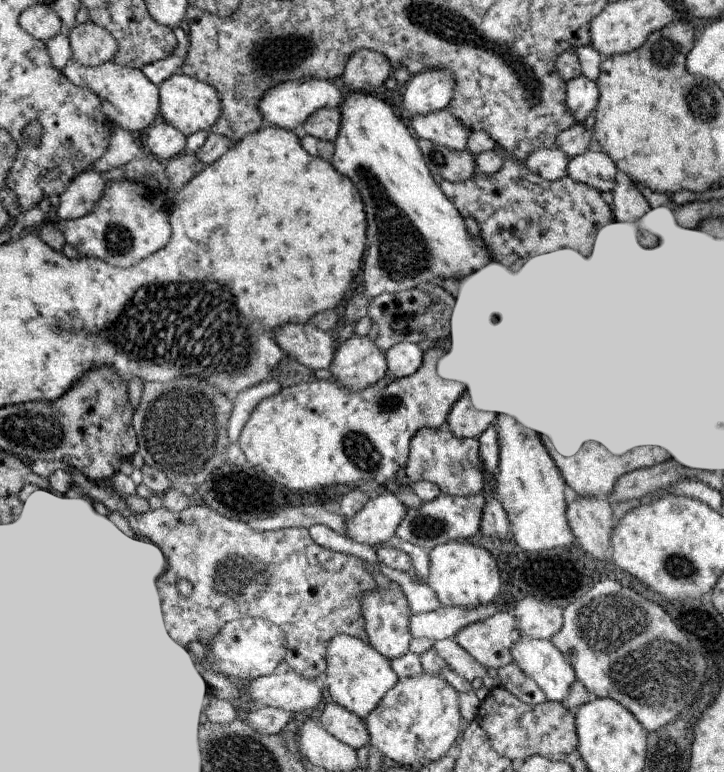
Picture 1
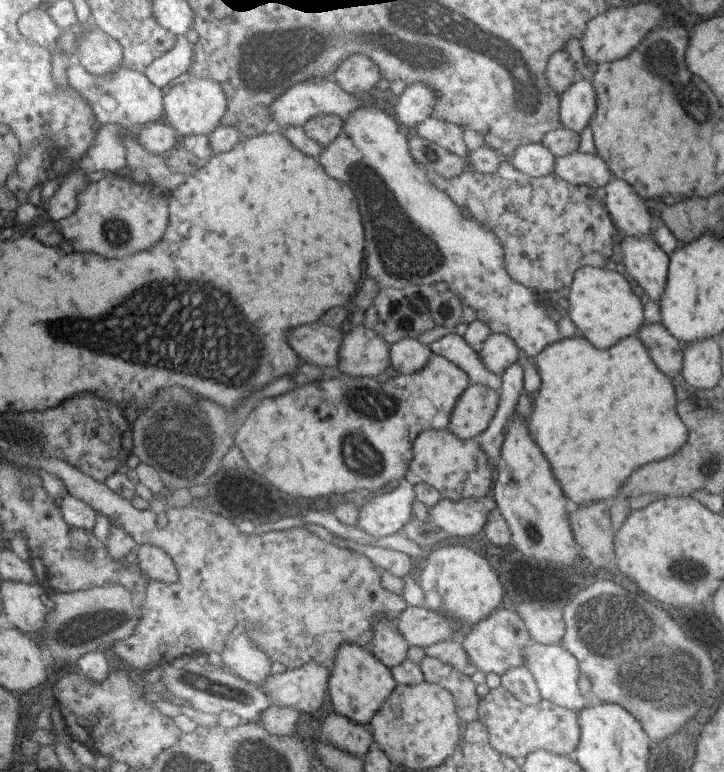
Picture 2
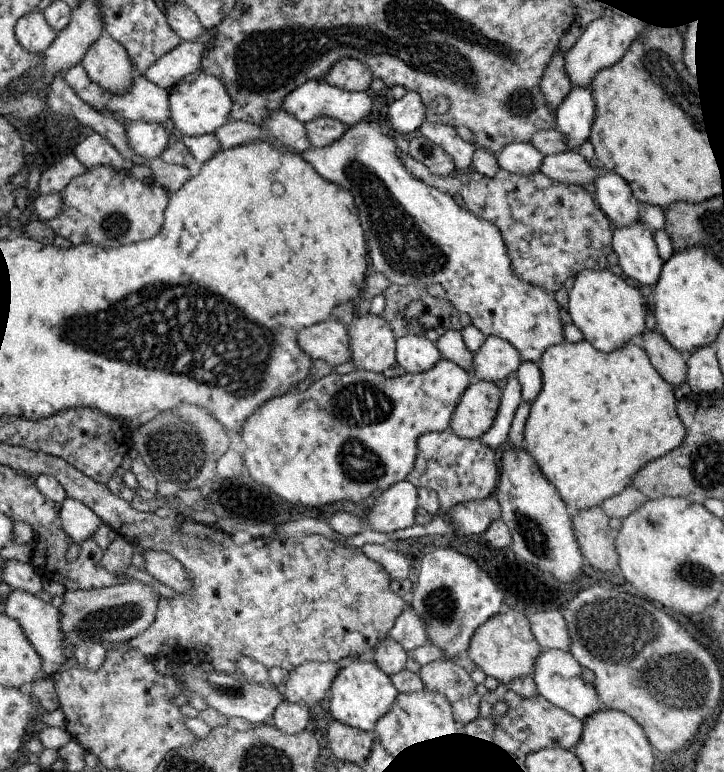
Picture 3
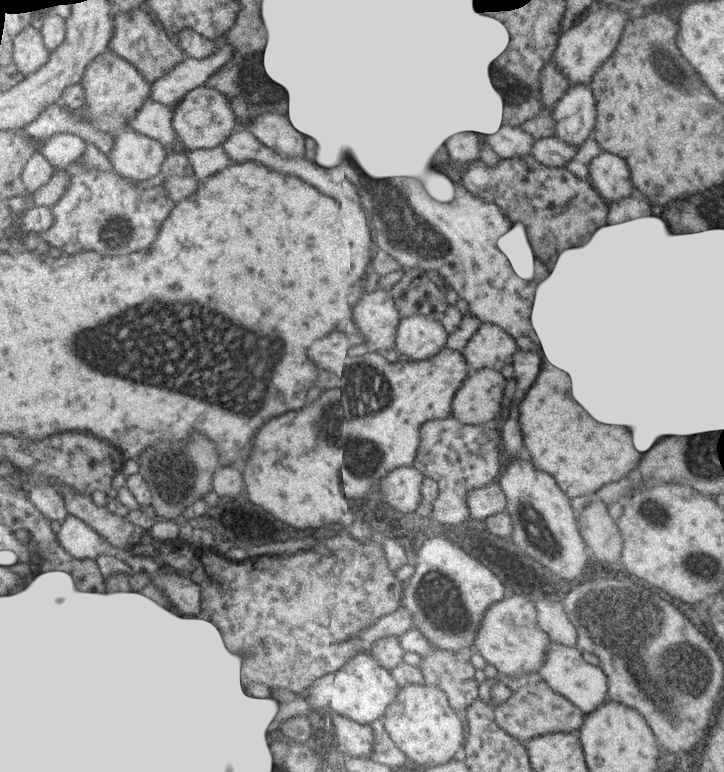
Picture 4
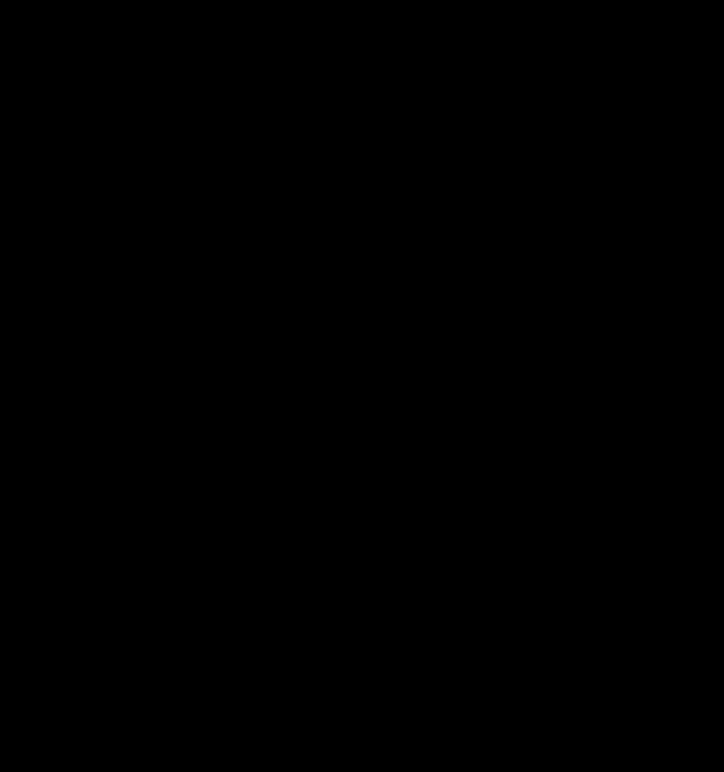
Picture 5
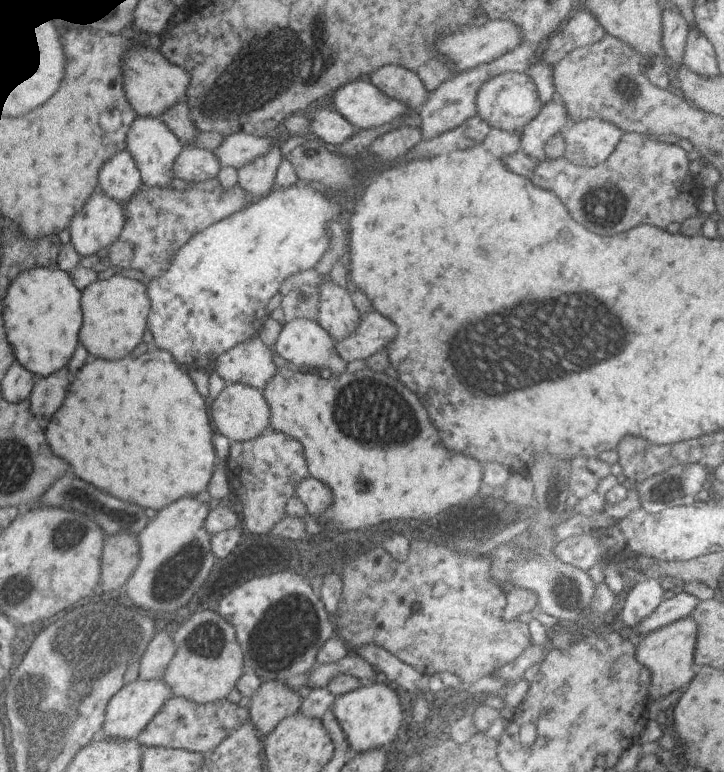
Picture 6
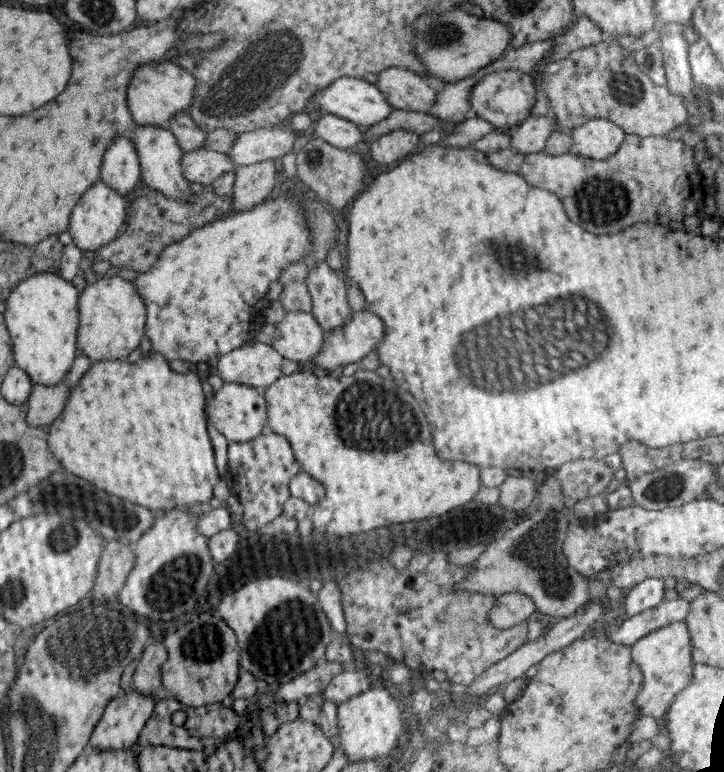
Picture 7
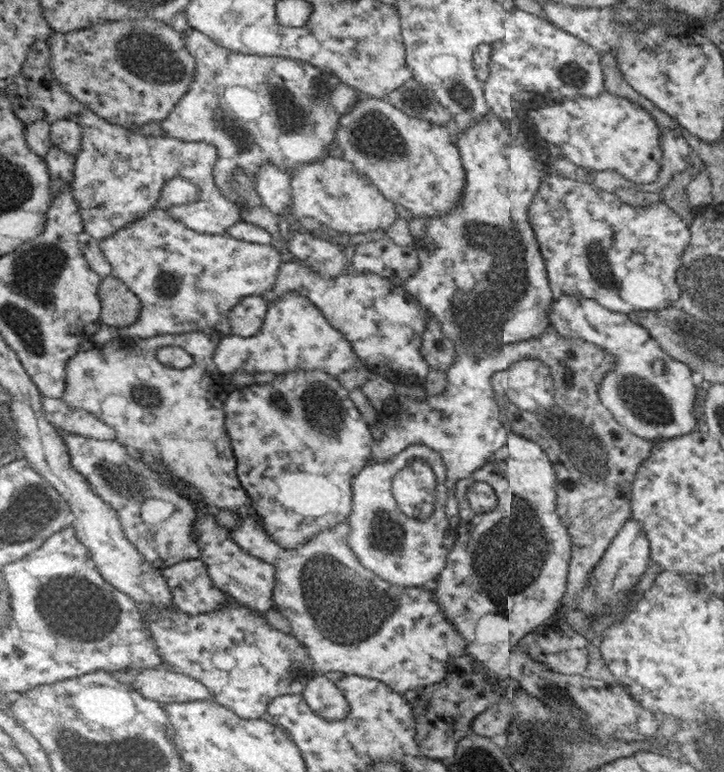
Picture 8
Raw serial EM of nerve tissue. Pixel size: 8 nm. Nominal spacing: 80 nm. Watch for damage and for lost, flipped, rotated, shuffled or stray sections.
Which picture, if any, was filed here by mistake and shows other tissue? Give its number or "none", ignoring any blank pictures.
8

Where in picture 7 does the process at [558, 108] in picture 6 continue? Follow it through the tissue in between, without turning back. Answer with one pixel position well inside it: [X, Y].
[529, 138]

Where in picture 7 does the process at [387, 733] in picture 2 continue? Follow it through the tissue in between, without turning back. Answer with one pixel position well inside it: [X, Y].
[298, 751]

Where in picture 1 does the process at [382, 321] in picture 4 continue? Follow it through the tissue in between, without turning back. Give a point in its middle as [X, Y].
[358, 365]

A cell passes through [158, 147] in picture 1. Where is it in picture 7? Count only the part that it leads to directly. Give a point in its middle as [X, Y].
[598, 139]

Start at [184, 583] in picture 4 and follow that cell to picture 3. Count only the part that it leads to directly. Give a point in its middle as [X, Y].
[165, 568]

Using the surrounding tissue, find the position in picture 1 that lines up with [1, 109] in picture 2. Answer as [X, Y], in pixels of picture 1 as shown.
[1, 109]

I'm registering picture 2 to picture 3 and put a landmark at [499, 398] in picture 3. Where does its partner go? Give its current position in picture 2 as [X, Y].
[499, 398]

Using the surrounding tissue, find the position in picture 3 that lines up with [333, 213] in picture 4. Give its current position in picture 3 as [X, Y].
[334, 198]

